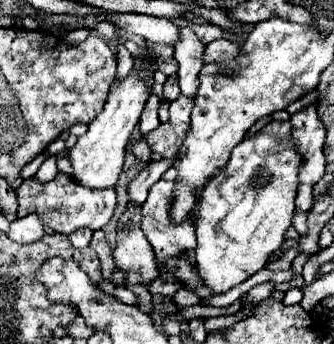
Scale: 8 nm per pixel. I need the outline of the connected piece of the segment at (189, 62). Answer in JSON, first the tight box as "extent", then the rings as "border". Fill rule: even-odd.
{"extent":[174,26,204,98],"border":[[[180,26],[178,32],[180,32],[180,38],[174,44],[174,50],[180,66],[178,70],[180,92],[194,98],[194,88],[198,88],[198,72],[202,70],[204,44],[200,42],[200,38],[194,34],[190,26]]]}

